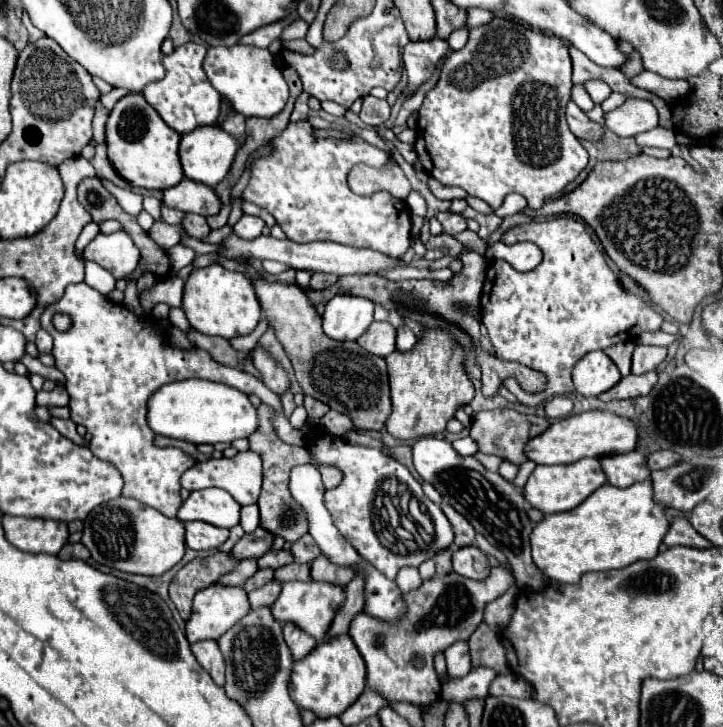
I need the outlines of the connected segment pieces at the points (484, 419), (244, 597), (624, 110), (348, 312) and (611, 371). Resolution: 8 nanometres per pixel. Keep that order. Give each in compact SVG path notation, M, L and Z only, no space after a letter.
M500 408L500 410L490 410L490 412L478 412L472 418L472 428L470 428L470 436L478 442L480 452L484 454L494 454L500 456L512 464L522 464L526 462L526 454L524 454L524 446L528 440L536 438L538 434L542 434L546 428L550 426L550 422L546 418L540 416L526 416L520 414L516 410L508 410L508 408Z
M212 584L194 596L192 614L186 620L188 642L218 640L228 628L248 614L248 594L242 588Z
M632 98L606 114L606 128L618 136L636 136L658 126L658 110L650 100Z
M338 294L322 314L324 334L332 340L356 340L372 324L374 304L368 298Z
M590 352L578 360L574 366L572 380L580 394L584 396L598 396L620 382L620 372L614 362L602 352Z

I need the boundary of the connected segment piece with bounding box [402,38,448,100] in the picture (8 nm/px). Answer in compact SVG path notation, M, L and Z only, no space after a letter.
M434 38L430 42L408 42L404 48L404 68L408 74L408 84L402 88L402 94L408 98L434 74L436 64L446 56L448 42Z

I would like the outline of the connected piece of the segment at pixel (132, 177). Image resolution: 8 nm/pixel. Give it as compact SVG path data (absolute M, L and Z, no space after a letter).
M132 92L116 102L106 124L106 144L108 144L108 158L112 166L118 170L118 174L122 174L122 178L126 178L134 186L162 190L162 186L154 186L154 184L174 186L184 178L180 156L178 156L180 136L146 102L142 92Z

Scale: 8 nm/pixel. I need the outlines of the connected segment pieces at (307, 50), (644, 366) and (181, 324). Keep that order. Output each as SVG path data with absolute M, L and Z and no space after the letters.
M305 39L282 41L282 46L283 48L287 48L293 51L298 51L299 53L305 55L314 54L314 48L310 46Z
M636 344L632 354L632 374L646 374L656 370L666 356L666 347Z
M170 308L168 319L173 326L179 328L184 333L187 333L191 327L182 308Z

